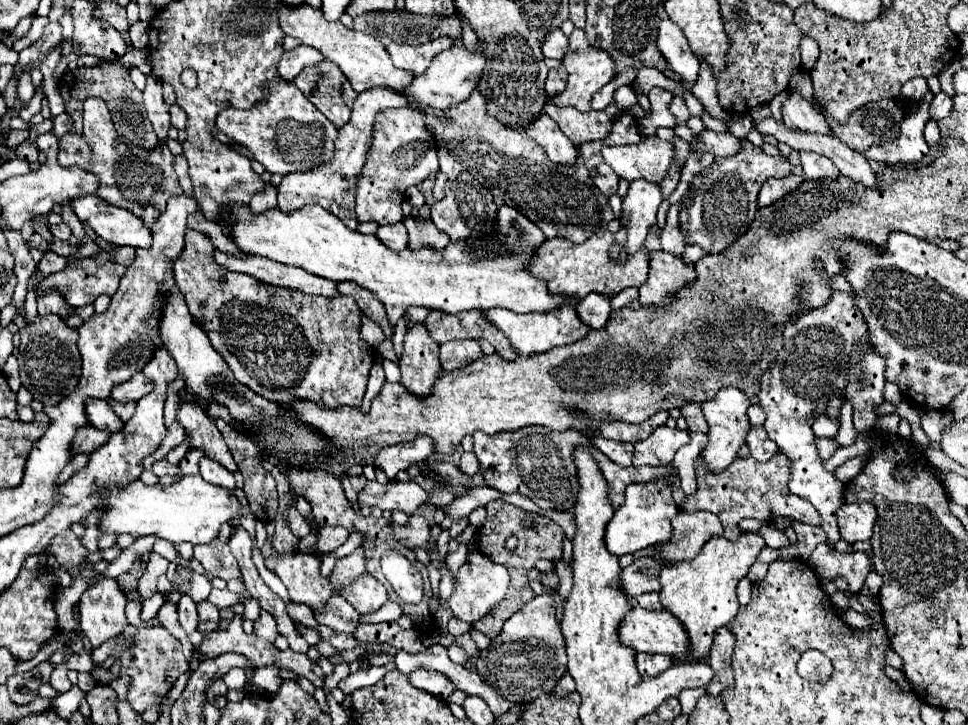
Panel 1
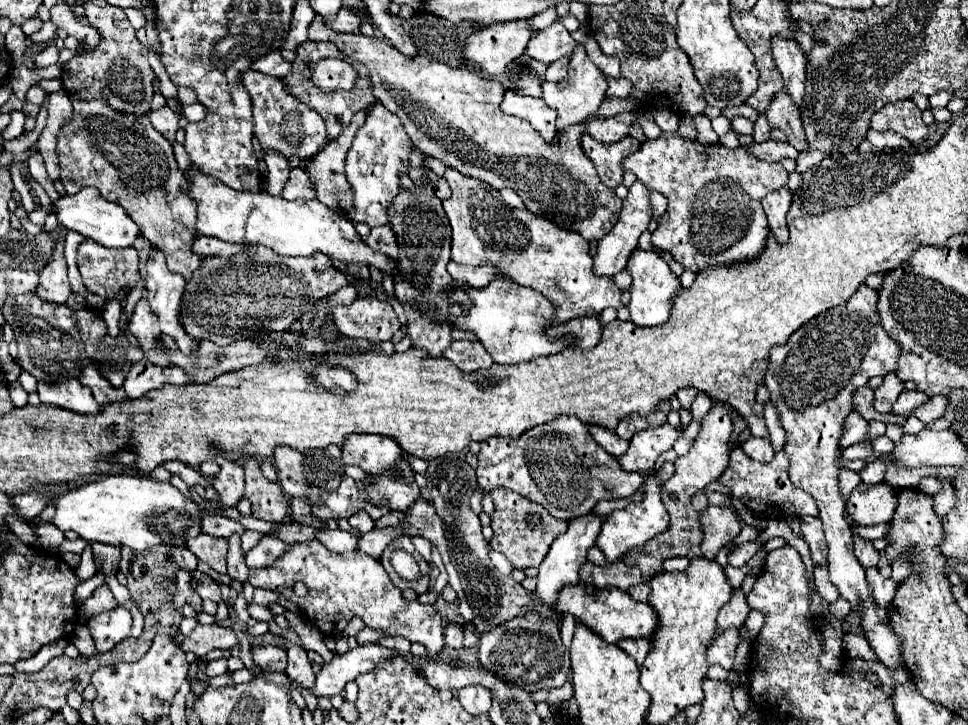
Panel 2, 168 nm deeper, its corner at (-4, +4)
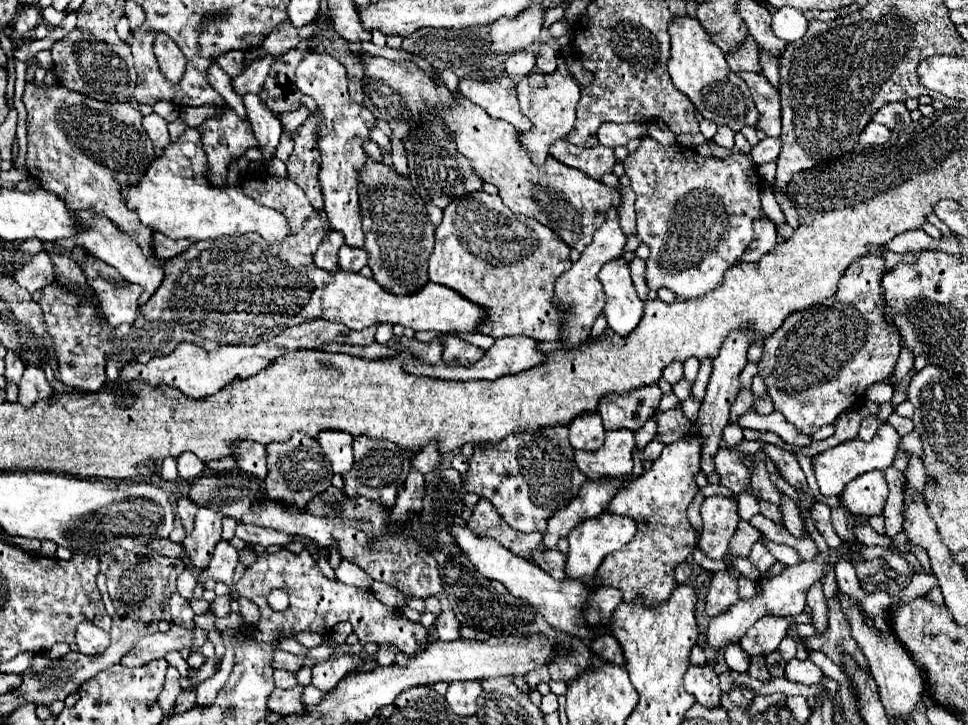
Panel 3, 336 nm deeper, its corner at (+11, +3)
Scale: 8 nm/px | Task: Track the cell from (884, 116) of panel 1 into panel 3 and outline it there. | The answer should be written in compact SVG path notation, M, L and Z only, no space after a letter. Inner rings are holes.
M888 103L882 109L878 109L872 117L872 121L886 125L890 131L902 131L910 123L910 111L904 103Z

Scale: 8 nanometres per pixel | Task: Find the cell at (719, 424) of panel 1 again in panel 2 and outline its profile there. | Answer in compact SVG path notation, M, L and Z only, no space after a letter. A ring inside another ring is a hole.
M715 404L709 414L703 418L701 422L701 432L695 438L689 454L681 456L675 460L675 476L671 476L663 490L661 490L661 500L671 516L669 522L669 530L655 536L653 540L649 540L645 546L635 548L629 552L629 556L625 558L625 564L629 566L639 566L643 570L645 576L655 576L657 572L661 572L661 562L665 558L675 558L675 556L687 556L687 550L695 544L699 544L703 540L703 532L701 532L701 524L699 524L699 514L695 512L695 508L691 506L691 496L699 490L703 490L709 482L715 482L717 476L723 474L723 470L729 464L729 444L731 444L731 436L733 436L733 406L731 404Z

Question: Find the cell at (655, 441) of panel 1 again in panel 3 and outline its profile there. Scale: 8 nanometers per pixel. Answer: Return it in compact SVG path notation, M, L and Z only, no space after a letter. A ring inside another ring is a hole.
M630 429L606 431L606 439L600 449L574 451L574 461L588 477L620 477L632 473L634 447L634 433Z

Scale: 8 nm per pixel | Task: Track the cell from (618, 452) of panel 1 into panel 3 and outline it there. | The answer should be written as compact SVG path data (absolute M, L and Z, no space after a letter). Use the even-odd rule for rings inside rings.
M584 413L576 417L570 425L570 443L574 449L594 451L600 449L604 443L604 427L598 413Z

